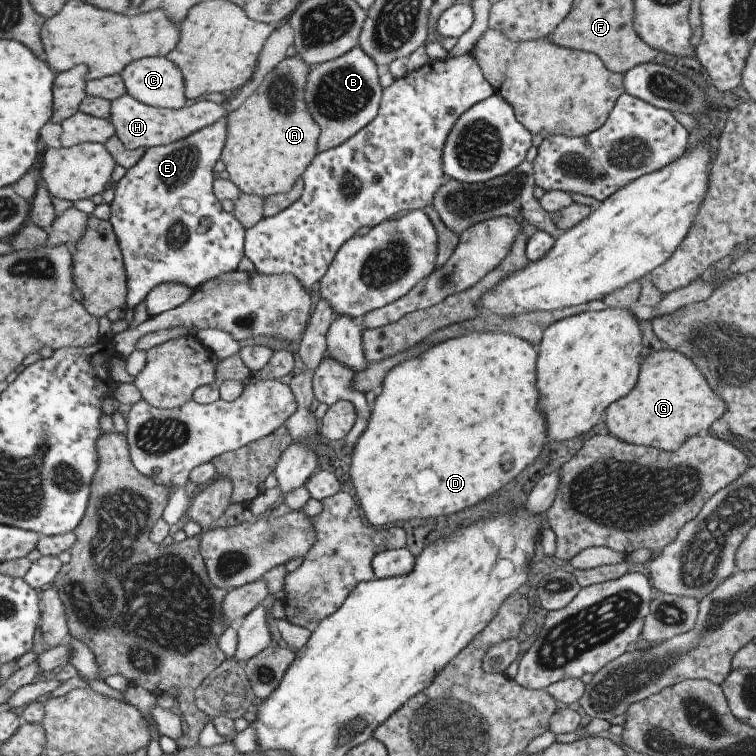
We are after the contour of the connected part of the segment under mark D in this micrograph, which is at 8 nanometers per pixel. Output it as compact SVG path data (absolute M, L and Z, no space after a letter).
M483 329L434 344L421 355L404 360L387 371L382 382L378 382L378 386L375 388L376 397L368 423L357 437L348 456L349 479L355 489L357 502L363 510L363 516L370 525L383 527L407 519L421 520L422 518L429 518L429 516L431 518L433 516L445 516L445 514L463 510L467 506L477 504L479 500L489 496L489 492L495 492L497 488L501 488L506 482L517 477L519 471L522 471L530 462L537 461L542 446L545 445L546 423L542 413L538 410L539 396L535 386L536 351L537 347L533 347L529 342L514 336L512 333Z

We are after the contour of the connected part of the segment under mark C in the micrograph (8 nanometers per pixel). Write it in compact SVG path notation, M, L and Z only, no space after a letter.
M143 57L134 60L123 67L119 76L124 84L125 93L144 105L162 109L178 109L185 104L182 74L165 57Z

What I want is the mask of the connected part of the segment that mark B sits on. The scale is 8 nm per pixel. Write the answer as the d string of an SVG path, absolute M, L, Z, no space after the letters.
M358 46L337 58L310 65L304 84L304 103L319 127L317 153L339 146L376 115L382 95L377 79L376 62Z

